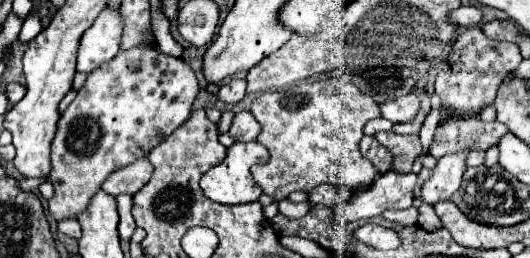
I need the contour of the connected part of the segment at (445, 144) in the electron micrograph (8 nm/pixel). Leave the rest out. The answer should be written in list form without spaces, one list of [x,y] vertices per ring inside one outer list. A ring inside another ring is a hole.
[[[445,118],[437,126],[429,154],[439,160],[449,152],[457,152],[465,148],[487,150],[493,144],[497,144],[497,140],[503,134],[507,134],[507,126],[501,124],[499,120],[493,122],[473,120],[470,126],[470,119]]]

